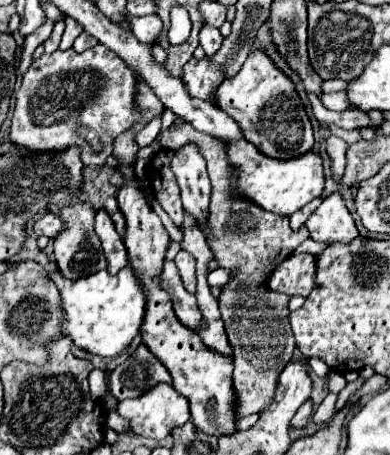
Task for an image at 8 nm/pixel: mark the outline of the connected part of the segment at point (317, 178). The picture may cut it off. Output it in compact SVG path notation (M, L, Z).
M246 139L224 141L224 147L226 147L228 163L234 167L234 173L236 173L236 181L232 185L232 195L236 199L248 199L266 211L290 217L294 211L302 209L306 203L320 197L324 189L322 157L316 151L310 151L292 161L278 161L278 159L264 157Z

